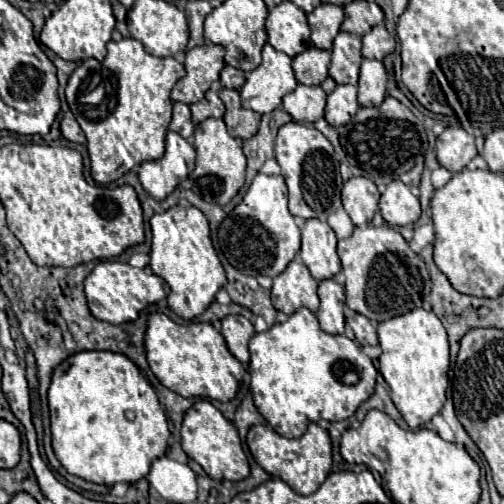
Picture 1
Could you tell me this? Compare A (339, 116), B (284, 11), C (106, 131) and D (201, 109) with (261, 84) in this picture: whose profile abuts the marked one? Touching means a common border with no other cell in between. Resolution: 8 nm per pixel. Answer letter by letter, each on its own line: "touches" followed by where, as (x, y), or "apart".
A: apart
B: touches (279, 50)
C: apart
D: apart

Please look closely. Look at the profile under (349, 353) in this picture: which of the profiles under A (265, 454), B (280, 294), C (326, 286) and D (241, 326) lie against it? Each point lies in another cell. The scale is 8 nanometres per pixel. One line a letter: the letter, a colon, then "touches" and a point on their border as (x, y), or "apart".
A: touches (288, 436)
B: touches (301, 307)
C: touches (323, 329)
D: touches (249, 349)

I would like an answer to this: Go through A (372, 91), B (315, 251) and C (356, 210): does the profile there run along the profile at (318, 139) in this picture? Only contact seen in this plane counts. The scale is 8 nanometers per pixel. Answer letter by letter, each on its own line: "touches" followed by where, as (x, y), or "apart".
A: apart
B: touches (315, 218)
C: touches (340, 197)

